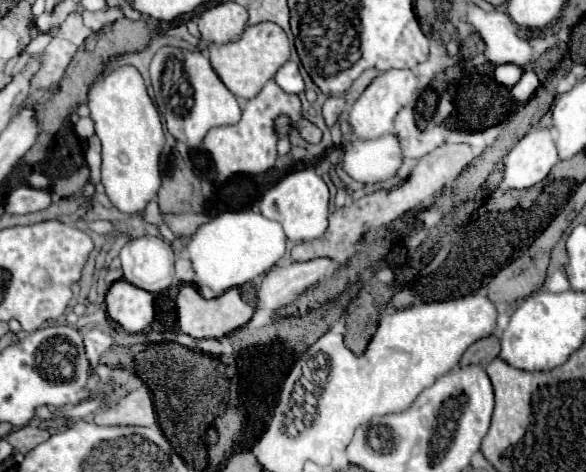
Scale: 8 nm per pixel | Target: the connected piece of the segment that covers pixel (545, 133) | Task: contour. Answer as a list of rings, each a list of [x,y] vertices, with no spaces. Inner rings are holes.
[[[548,129],[528,131],[516,147],[504,157],[504,179],[506,189],[528,189],[550,173],[556,165],[558,155]]]

